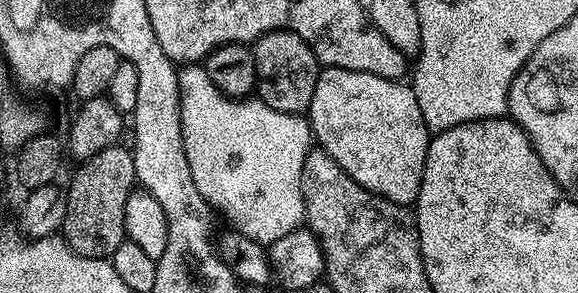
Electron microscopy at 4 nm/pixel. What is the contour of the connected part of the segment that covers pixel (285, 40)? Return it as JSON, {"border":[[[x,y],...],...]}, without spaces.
{"border":[[[268,31],[251,44],[251,48],[256,66],[255,94],[263,103],[270,105],[270,109],[278,109],[278,113],[304,115],[312,103],[322,70],[312,51],[312,44],[293,31]]]}

